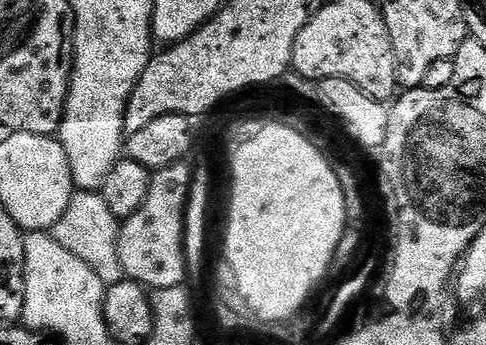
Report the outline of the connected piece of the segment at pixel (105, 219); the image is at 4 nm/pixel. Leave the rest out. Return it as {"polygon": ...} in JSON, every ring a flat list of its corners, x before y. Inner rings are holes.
{"polygon":[[77,191,70,199,69,206,59,222,56,222,50,235,63,246,71,251,76,258,87,263,103,285,110,287,125,279,123,267,120,266,118,248,119,221,116,220,100,192]]}

